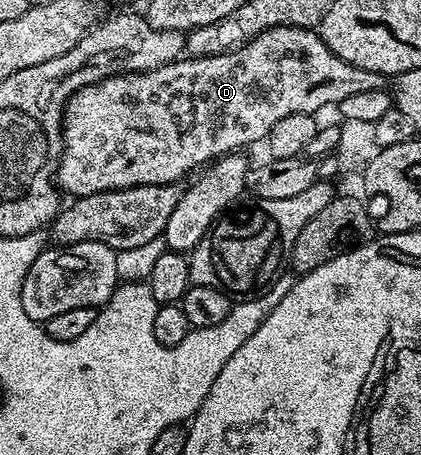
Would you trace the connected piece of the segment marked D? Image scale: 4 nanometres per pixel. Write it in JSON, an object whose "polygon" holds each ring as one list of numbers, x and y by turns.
{"polygon":[[288,25,266,29,261,35,257,35,249,43,245,43,239,49,234,49,231,53,222,53,212,57,187,55,180,60,170,61,167,65,150,69,148,73,120,73,114,77,106,77,103,81,97,81,93,85,79,89,67,101,62,123,65,152,59,163,57,185,60,190,66,191,68,189,72,198,93,195,110,189,128,189,134,185,174,185,182,182,181,179,186,173,192,172,191,174,194,174,208,163,223,157,224,154,246,150,246,145,251,145,254,141,262,142,273,131,273,127,277,127,277,123,281,123,281,119,285,119,285,115,301,115,302,113,315,115,318,114,318,109,323,109,326,105,338,107,341,99,349,99,349,95,357,95,361,91,382,89,384,85,385,77,383,75,362,70,361,67,355,67,335,55,315,29,301,29]]}

